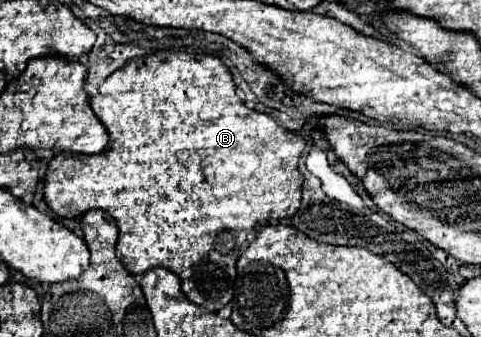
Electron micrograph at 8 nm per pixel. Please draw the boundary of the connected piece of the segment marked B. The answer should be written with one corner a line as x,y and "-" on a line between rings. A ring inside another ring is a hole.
156,51
146,57
130,59
124,67
114,71
98,89
96,95
90,97
90,107
96,111
98,119
104,123
108,131
108,147
102,155
74,155
74,153
56,153
52,161
48,163
48,171
44,175
44,201
46,205
58,215
66,219
82,217
88,209
102,209
108,215
112,215
118,223
120,237
118,237
118,259
120,263
132,273
146,273
152,267
166,267
174,271
182,281
184,295
208,311
216,313
220,307
224,307
232,299
234,279
236,279
236,261
240,253
244,251
248,233
266,219
284,219
292,217
300,207
300,171
298,171
298,159
304,151
304,139
284,127
280,127
270,115
248,109
236,95
236,87
232,81
232,73
228,67
214,55
196,55
186,51

